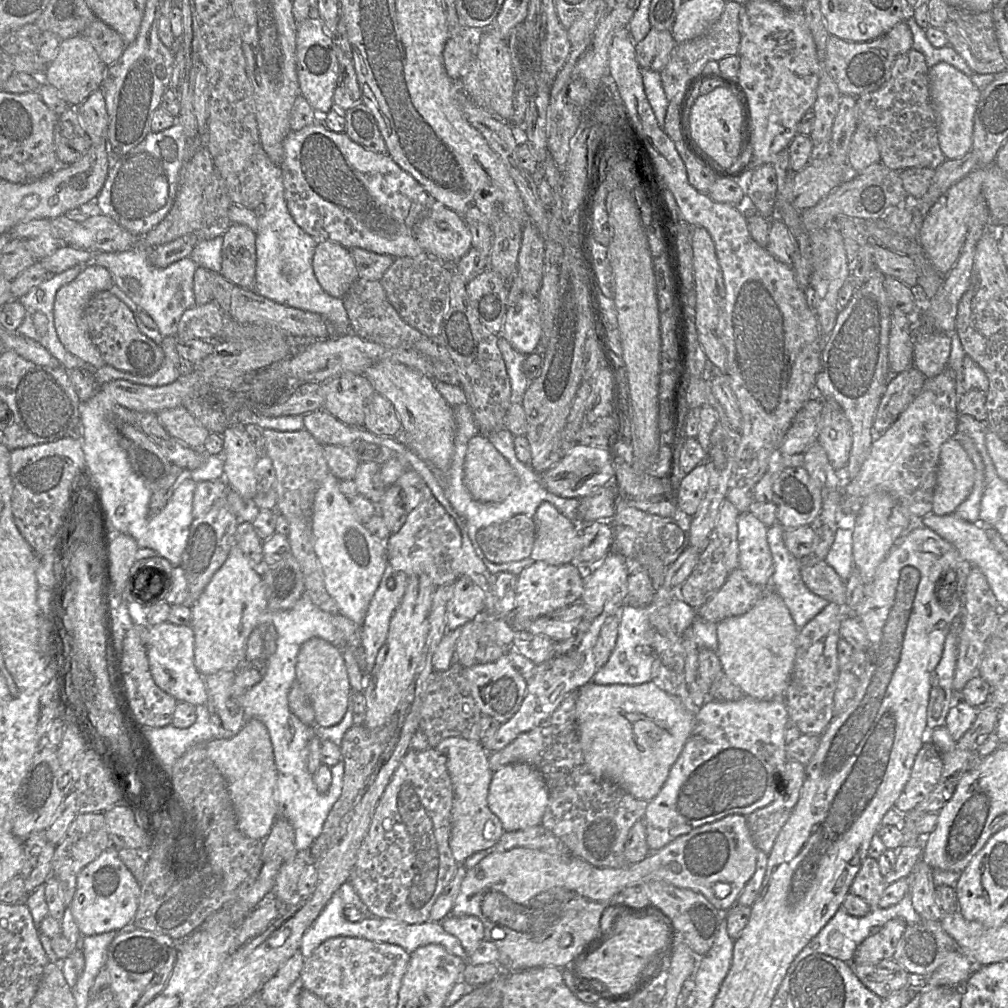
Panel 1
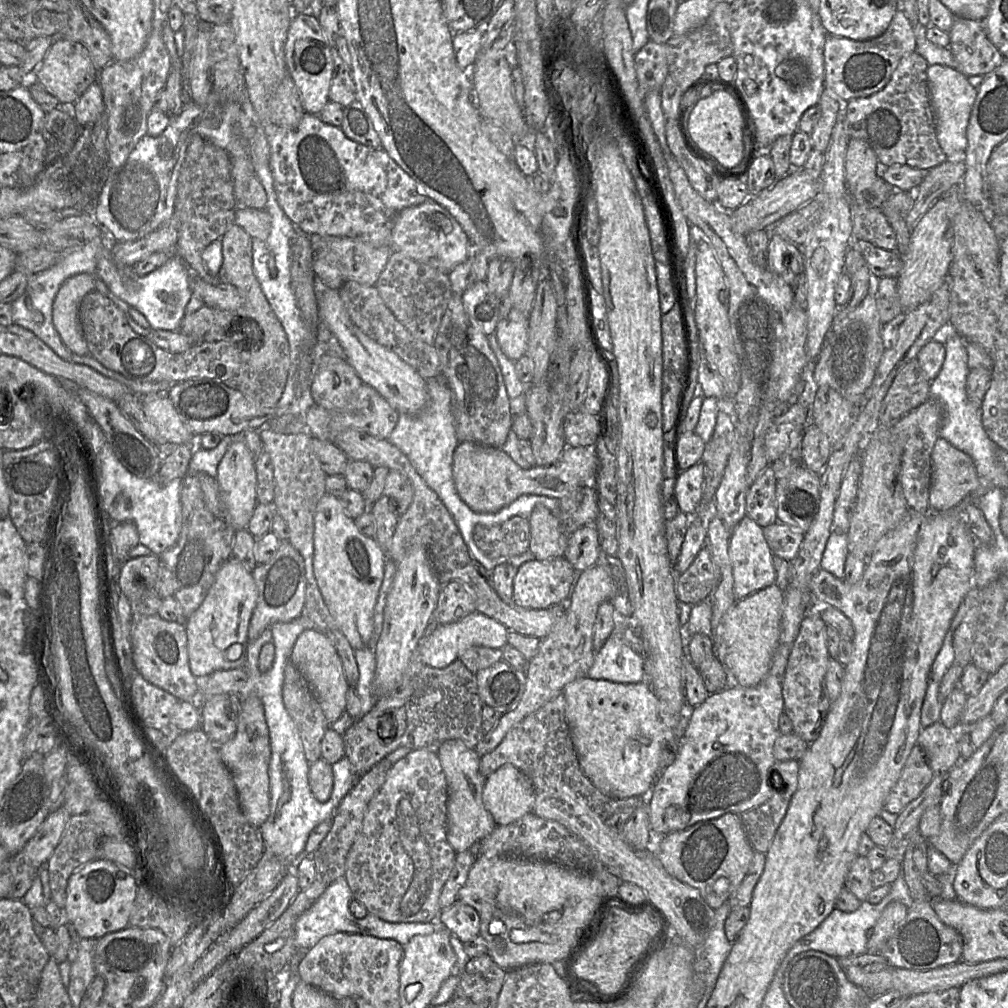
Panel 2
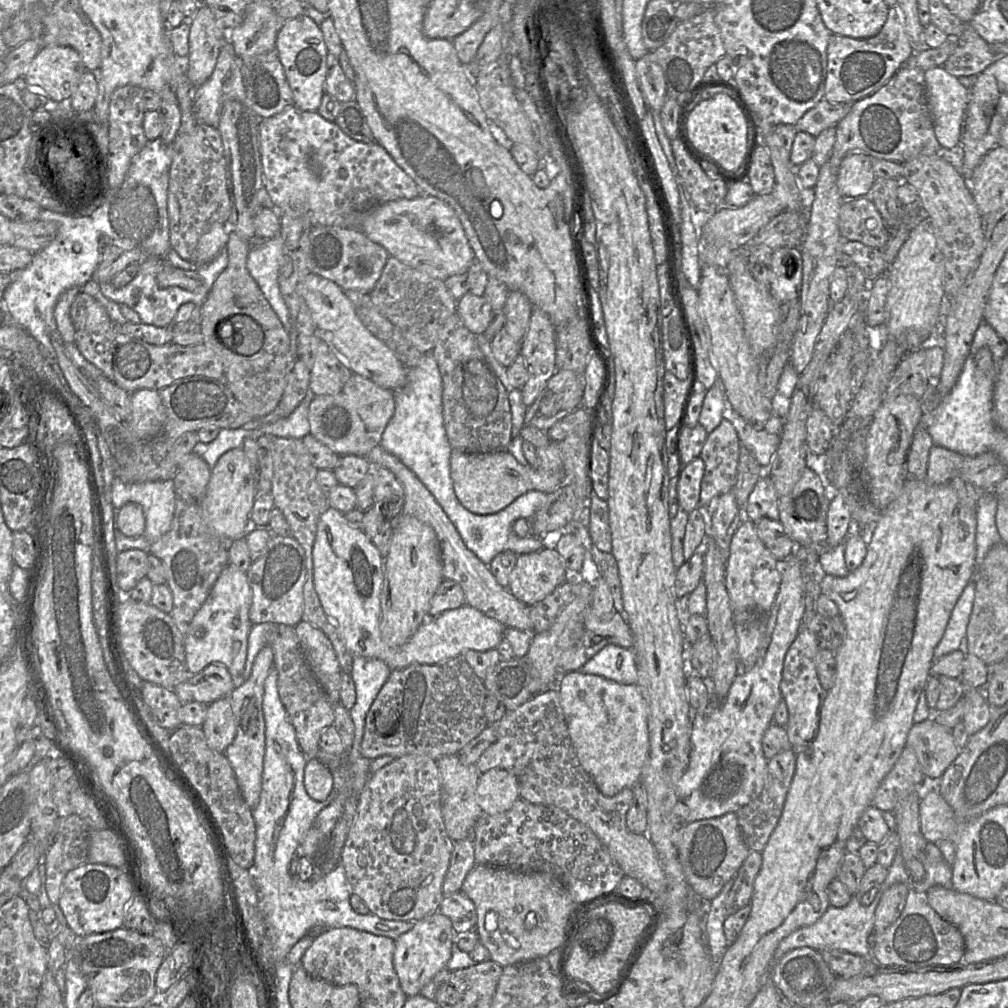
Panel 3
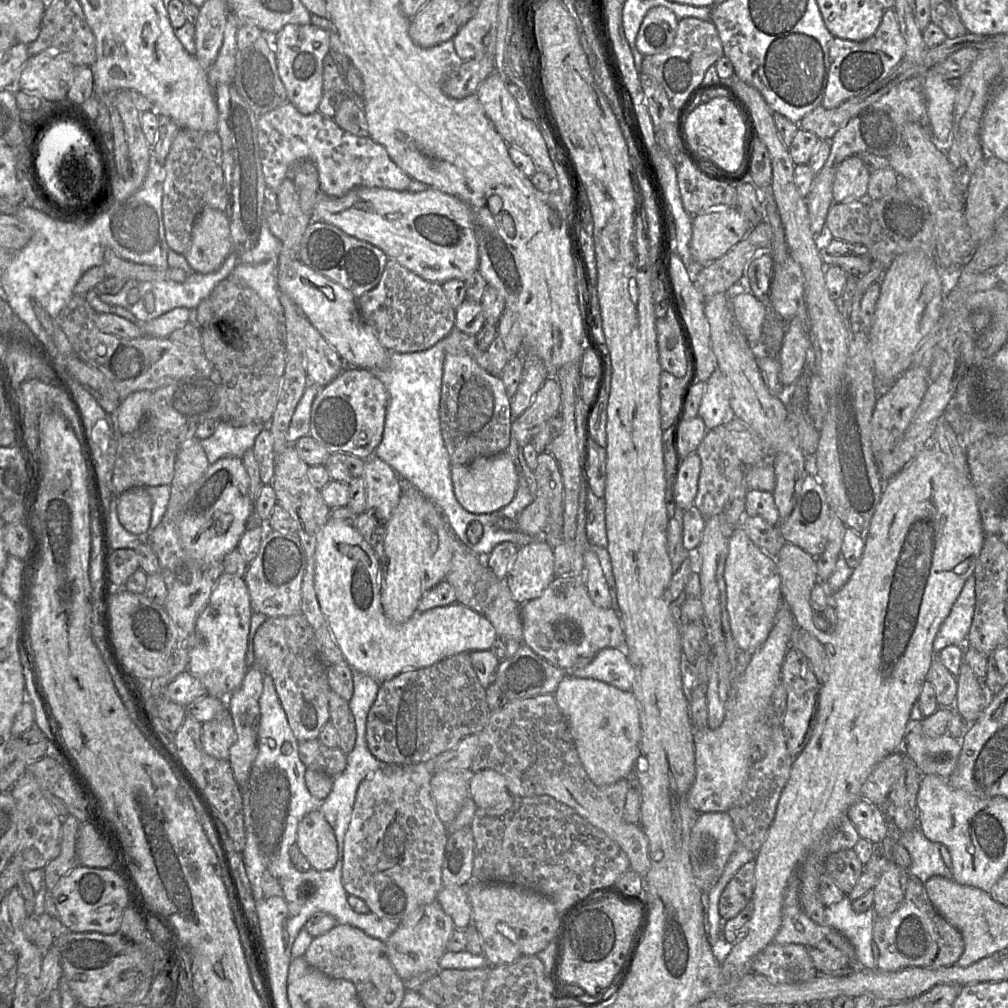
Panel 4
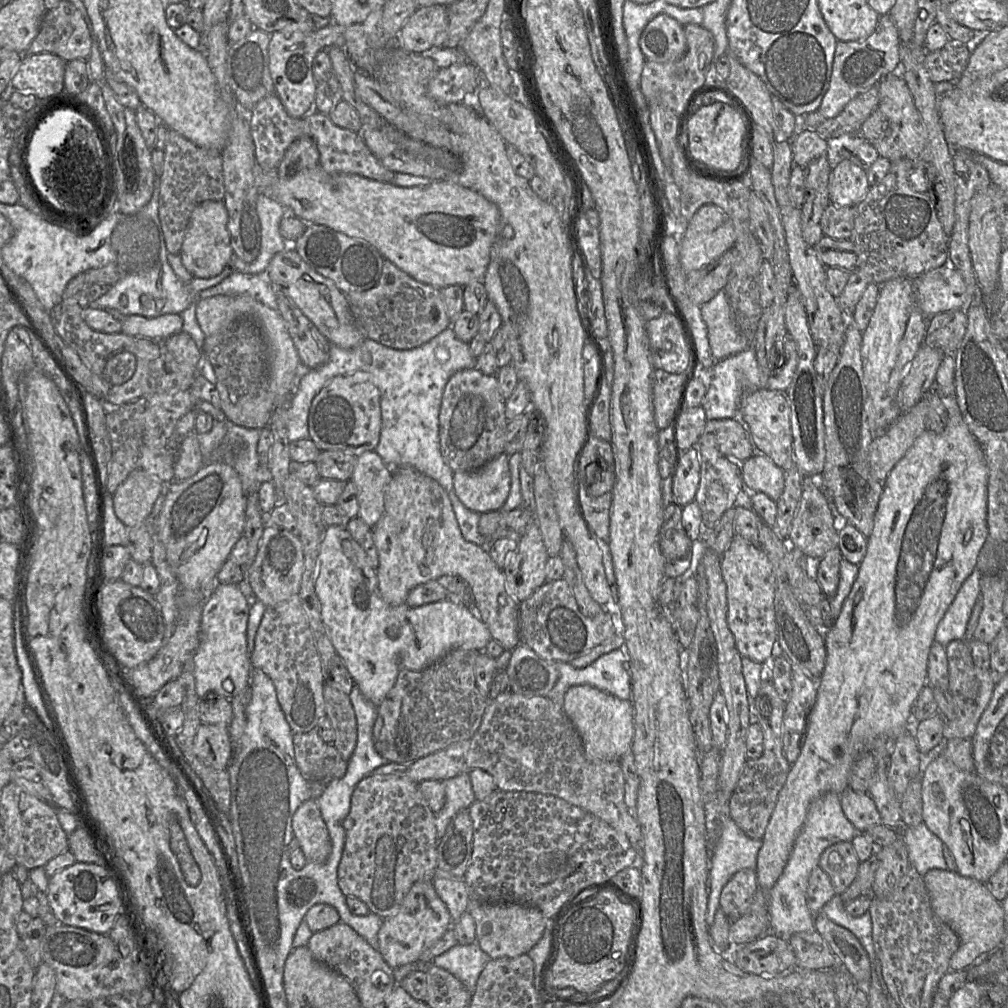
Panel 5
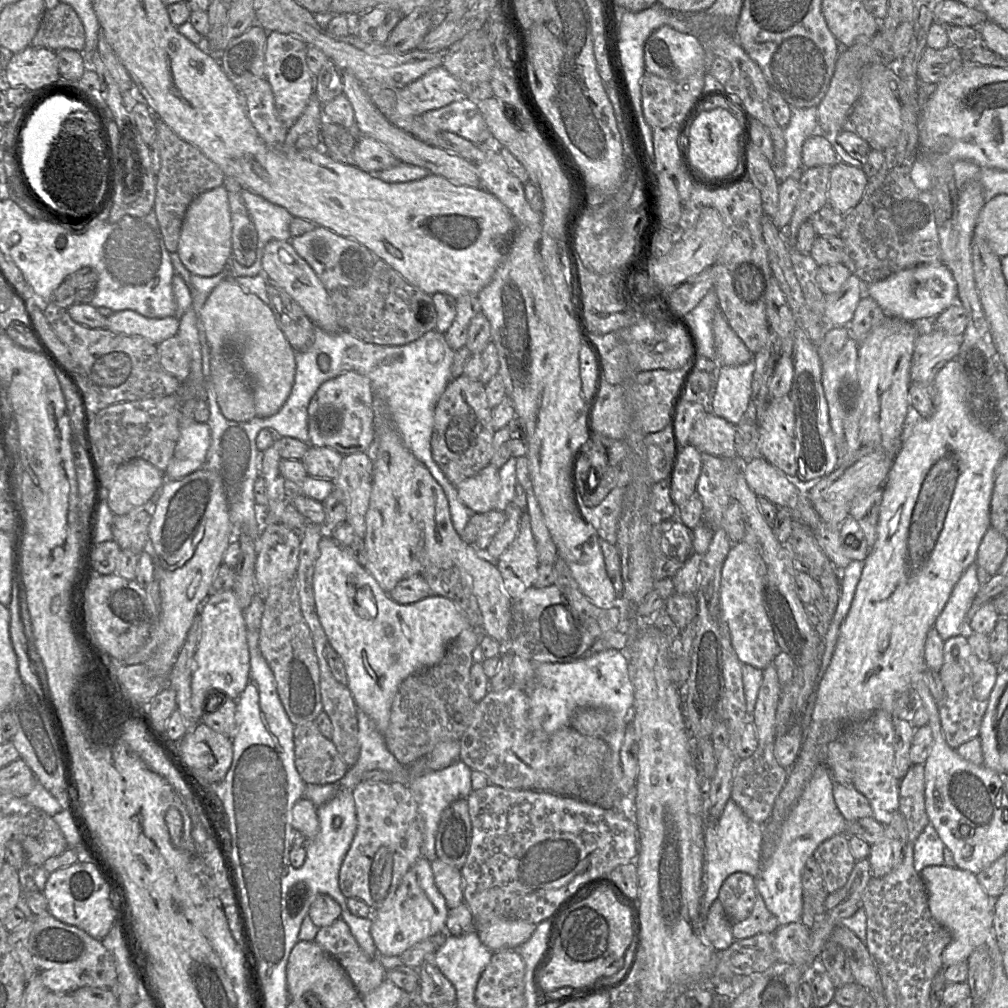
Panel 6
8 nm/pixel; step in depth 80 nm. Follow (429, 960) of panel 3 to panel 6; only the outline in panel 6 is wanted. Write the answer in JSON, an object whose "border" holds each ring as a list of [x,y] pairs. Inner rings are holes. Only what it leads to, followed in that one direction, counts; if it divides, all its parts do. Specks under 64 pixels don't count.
{"border":[[[421,856],[404,875],[390,903],[386,903],[378,911],[373,911],[370,933],[378,953],[384,956],[400,956],[416,943],[445,931],[448,912],[445,899],[436,887],[431,862]]]}

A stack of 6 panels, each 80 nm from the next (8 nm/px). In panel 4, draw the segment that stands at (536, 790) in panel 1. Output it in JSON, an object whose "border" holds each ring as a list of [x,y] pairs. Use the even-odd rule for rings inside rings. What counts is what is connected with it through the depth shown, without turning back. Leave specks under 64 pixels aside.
{"border":[[[484,769],[473,774],[469,795],[477,807],[483,809],[508,809],[514,797],[507,788],[505,777],[491,769]]]}

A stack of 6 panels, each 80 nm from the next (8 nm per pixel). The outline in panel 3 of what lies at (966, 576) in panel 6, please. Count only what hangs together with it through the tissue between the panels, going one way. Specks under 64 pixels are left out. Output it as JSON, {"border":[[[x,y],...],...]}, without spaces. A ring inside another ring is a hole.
{"border":[[[972,580],[965,587],[952,611],[942,639],[934,650],[933,664],[944,655],[960,649],[963,639],[967,638],[967,628],[974,606],[974,600],[975,583]]]}

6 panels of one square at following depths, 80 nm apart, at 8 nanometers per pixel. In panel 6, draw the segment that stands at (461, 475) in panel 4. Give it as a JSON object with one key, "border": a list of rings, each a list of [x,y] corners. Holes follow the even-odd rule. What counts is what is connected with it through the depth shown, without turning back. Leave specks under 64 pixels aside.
{"border":[[[488,464],[475,475],[455,486],[461,502],[472,513],[485,513],[495,508],[500,489],[499,468]]]}

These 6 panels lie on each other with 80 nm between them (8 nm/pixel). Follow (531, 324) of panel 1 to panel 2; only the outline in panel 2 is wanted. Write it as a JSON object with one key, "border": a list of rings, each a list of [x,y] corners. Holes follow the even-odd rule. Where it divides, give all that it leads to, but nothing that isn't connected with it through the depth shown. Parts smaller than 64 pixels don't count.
{"border":[[[511,309],[506,318],[498,322],[495,334],[503,353],[511,360],[525,355],[528,346],[529,316]]]}

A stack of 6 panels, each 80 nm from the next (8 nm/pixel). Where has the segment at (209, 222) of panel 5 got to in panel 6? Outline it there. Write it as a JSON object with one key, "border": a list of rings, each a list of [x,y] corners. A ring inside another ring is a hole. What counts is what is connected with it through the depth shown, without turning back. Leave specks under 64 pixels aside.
{"border":[[[221,185],[200,194],[189,205],[182,222],[177,250],[181,262],[193,275],[217,275],[232,253],[231,234],[232,219],[225,186]]]}

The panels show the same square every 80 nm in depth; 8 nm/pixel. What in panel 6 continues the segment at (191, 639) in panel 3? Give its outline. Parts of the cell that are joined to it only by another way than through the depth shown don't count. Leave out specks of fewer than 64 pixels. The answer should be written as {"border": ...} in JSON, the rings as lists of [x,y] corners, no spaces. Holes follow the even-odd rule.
{"border":[[[233,591],[209,595],[200,607],[200,614],[201,634],[191,680],[191,704],[199,719],[204,713],[203,703],[211,693],[222,693],[226,698],[237,700],[247,686],[250,671],[244,610],[239,607]]]}

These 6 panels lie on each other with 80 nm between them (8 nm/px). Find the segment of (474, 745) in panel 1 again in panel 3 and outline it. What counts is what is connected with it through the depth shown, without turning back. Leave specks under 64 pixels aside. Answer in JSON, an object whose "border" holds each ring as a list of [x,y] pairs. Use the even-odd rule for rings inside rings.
{"border":[[[457,754],[441,757],[438,761],[441,783],[441,808],[448,836],[452,841],[469,837],[476,822],[484,814],[477,803],[477,785],[480,773],[476,764],[464,765]]]}

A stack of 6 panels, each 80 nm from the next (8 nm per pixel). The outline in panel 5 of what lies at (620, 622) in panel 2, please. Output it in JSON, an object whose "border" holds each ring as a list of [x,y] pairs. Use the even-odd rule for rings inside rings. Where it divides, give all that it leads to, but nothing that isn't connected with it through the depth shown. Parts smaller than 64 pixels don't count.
{"border":[[[620,649],[603,654],[585,668],[575,668],[569,663],[555,665],[559,676],[546,697],[559,708],[566,691],[578,685],[590,685],[621,700],[631,700],[628,662]]]}

